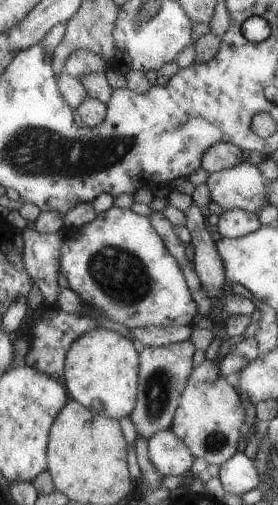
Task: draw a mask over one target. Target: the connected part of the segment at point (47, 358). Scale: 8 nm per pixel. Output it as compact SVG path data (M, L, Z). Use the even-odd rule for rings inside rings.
M53 306L45 307L44 317L39 318L32 327L34 342L29 355L26 357L25 364L55 378L65 376L68 353L74 343L95 328L101 327L91 317L86 318L85 316L70 314Z

